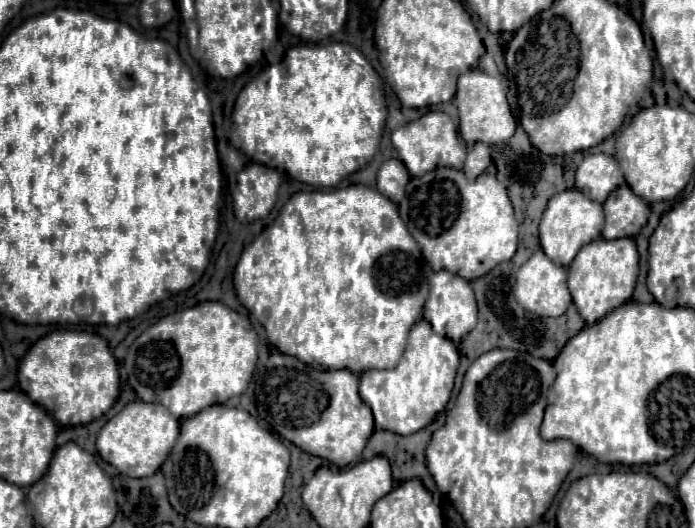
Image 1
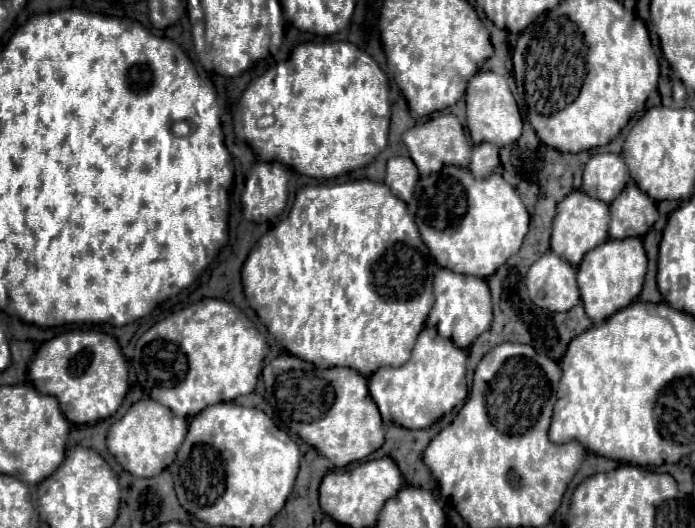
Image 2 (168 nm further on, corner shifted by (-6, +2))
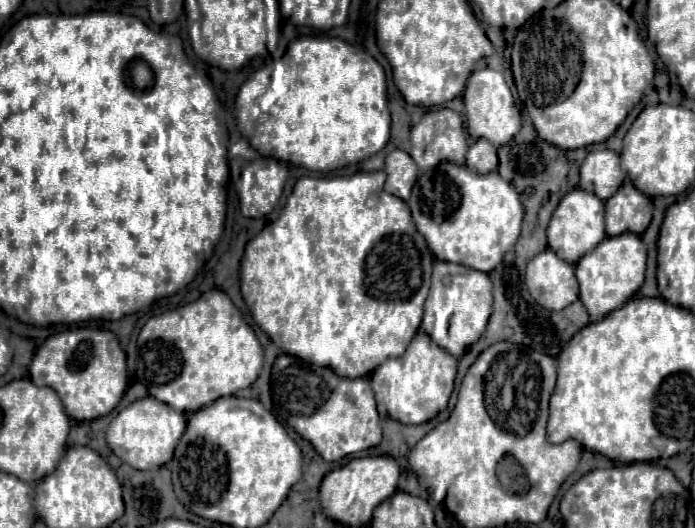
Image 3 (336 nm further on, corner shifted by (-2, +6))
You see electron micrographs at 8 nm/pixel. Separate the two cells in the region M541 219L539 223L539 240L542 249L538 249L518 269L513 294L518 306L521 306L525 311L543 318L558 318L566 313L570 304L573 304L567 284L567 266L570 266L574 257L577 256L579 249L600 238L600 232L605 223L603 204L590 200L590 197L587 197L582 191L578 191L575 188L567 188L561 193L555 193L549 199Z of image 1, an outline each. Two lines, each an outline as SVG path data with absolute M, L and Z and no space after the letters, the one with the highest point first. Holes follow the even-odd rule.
M575 188L555 193L549 199L539 225L540 245L543 253L557 265L567 268L584 245L600 238L605 223L603 204L590 200L582 191Z
M538 249L518 269L513 294L518 306L543 318L558 318L573 304L567 284L567 268L551 261L543 249Z

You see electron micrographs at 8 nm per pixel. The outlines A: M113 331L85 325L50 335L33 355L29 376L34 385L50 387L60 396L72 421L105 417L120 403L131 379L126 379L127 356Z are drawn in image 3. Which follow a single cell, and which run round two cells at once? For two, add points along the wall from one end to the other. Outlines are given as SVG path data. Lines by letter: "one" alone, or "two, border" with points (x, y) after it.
A: one

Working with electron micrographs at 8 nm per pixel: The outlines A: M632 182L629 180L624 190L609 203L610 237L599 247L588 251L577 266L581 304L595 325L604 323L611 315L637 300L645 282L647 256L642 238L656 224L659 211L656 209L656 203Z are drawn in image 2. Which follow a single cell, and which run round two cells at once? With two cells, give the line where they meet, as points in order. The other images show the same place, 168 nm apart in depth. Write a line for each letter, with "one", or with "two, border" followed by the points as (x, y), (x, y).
A: two, border (608, 238), (618, 239), (625, 236), (639, 236), (641, 238)

